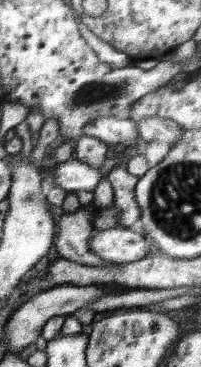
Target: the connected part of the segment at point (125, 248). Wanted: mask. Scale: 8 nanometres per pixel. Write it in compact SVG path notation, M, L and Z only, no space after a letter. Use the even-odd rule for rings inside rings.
M117 227L94 232L88 249L99 258L117 263L132 263L152 254L152 239L130 228Z

